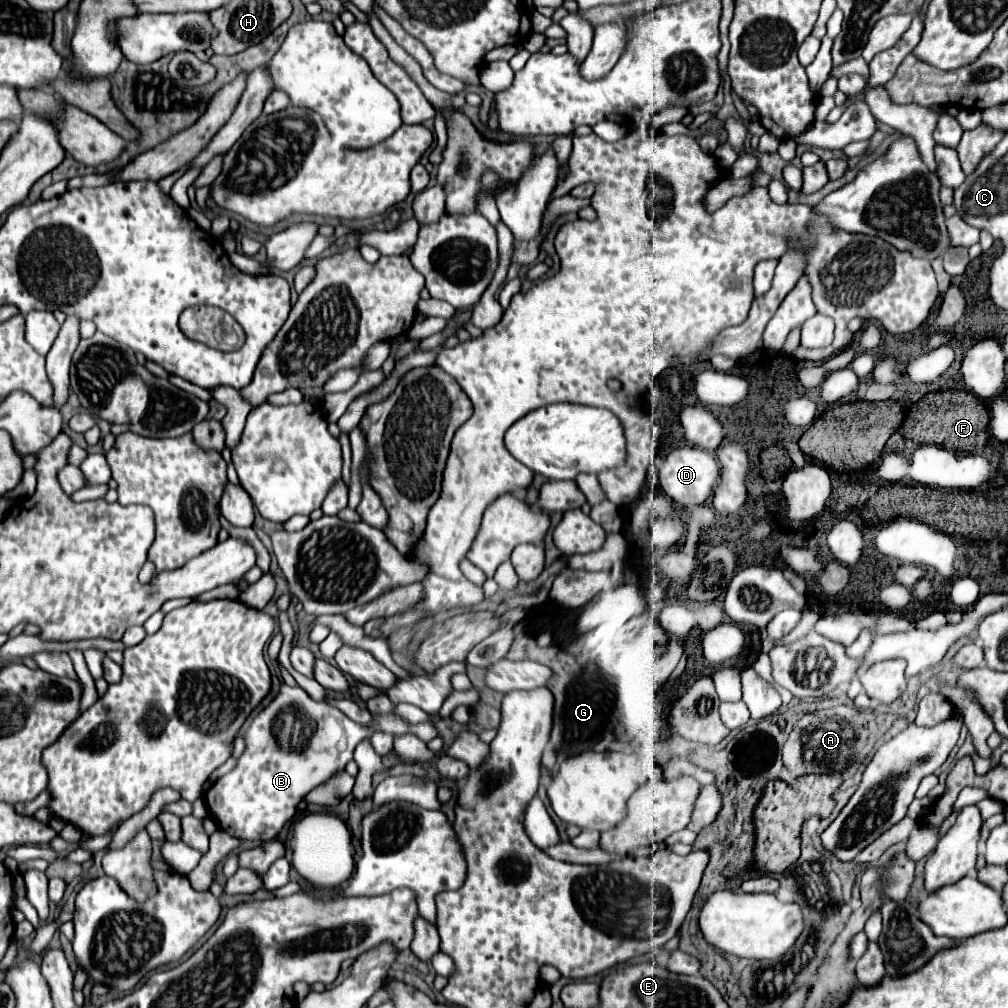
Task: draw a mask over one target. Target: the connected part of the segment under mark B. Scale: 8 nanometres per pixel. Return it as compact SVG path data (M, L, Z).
M281 684L271 704L259 712L259 716L243 734L247 748L239 756L237 766L229 774L221 776L203 794L209 816L215 820L217 828L240 840L269 842L280 833L283 822L293 818L295 806L313 788L343 772L345 764L353 758L355 746L363 738L371 738L375 730L383 730L393 736L413 732L423 742L429 742L437 736L433 724L409 726L403 720L391 716L393 704L385 694L369 698L367 708L373 714L373 728L365 728L349 720L339 708L331 704L311 700L309 694L299 686Z

